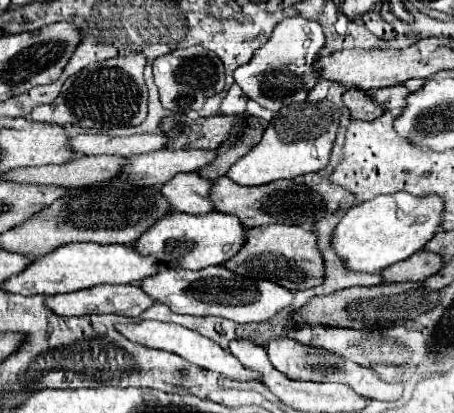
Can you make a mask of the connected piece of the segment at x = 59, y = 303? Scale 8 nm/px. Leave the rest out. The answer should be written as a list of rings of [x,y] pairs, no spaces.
[[[94,286],[72,294],[48,296],[46,306],[60,316],[84,316],[84,314],[120,314],[140,316],[154,304],[140,286]]]

